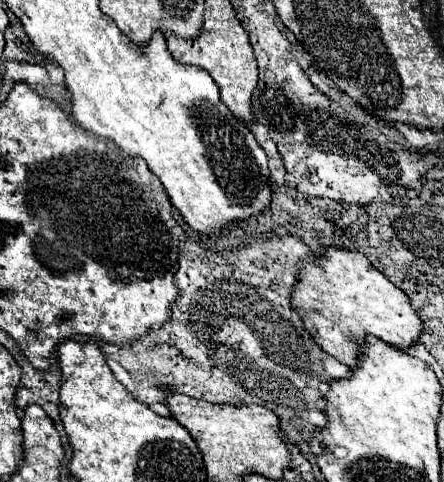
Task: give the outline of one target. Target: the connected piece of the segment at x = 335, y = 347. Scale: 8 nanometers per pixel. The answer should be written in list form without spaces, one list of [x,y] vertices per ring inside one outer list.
[[[327,250],[321,258],[313,258],[303,264],[299,284],[295,286],[291,294],[291,302],[299,316],[303,318],[305,330],[315,338],[315,342],[331,356],[335,356],[339,362],[347,364],[351,370],[359,368],[359,354],[361,346],[365,342],[367,334],[377,336],[379,340],[391,344],[397,350],[407,350],[409,346],[419,342],[419,336],[423,332],[423,320],[413,310],[411,300],[407,294],[403,294],[395,284],[391,284],[379,270],[375,270],[369,260],[363,254],[349,252],[349,250]]]

